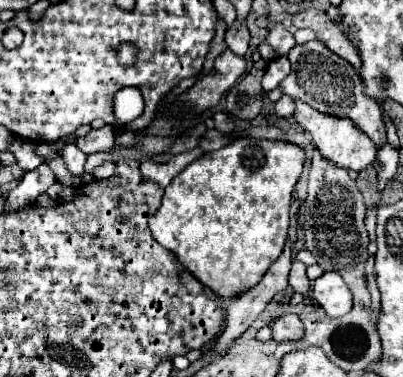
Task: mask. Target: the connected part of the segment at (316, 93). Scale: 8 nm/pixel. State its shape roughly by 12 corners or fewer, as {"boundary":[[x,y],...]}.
{"boundary":[[320,40],[288,52],[284,94],[386,142],[378,102]]}

